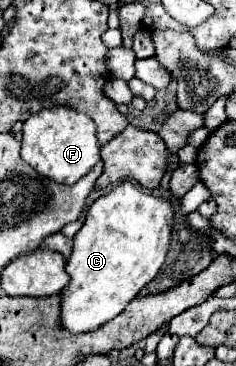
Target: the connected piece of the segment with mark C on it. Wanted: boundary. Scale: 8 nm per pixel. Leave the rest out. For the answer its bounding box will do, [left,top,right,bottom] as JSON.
[60,181,174,333]

